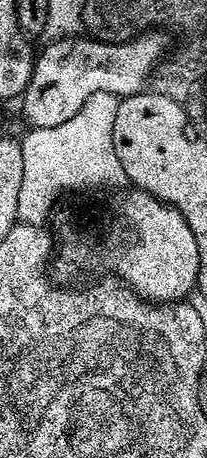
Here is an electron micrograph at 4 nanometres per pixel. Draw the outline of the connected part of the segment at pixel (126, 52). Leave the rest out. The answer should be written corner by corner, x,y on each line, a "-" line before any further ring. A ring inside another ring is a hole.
164,31
140,33
129,41
97,41
79,36
52,39
41,53
39,50
35,54
32,78
18,101
31,128
58,127
58,123
74,119
82,103
97,95
122,98
141,92
169,52
169,34

